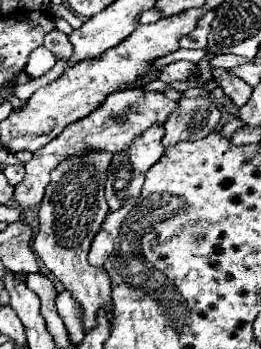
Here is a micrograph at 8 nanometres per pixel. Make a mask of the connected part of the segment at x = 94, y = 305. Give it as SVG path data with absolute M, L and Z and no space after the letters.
M88 153L88 157L64 161L58 165L56 171L52 171L52 181L40 203L40 225L34 239L36 255L80 305L84 331L96 327L96 313L100 309L104 309L108 317L112 317L114 313L108 275L102 269L92 269L86 261L92 237L96 235L96 229L100 229L108 213L108 203L104 199L104 177L108 171L108 161L112 161L112 153Z

